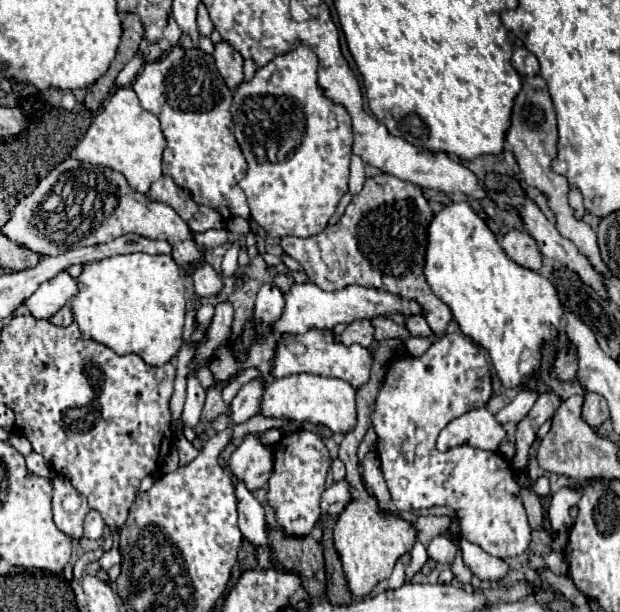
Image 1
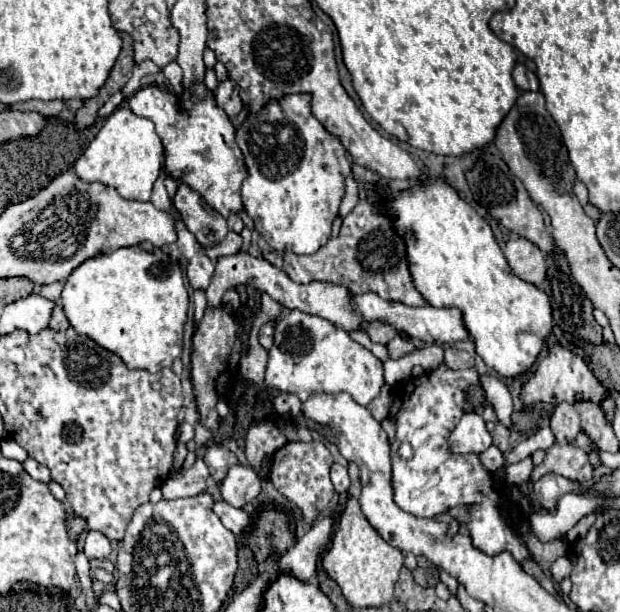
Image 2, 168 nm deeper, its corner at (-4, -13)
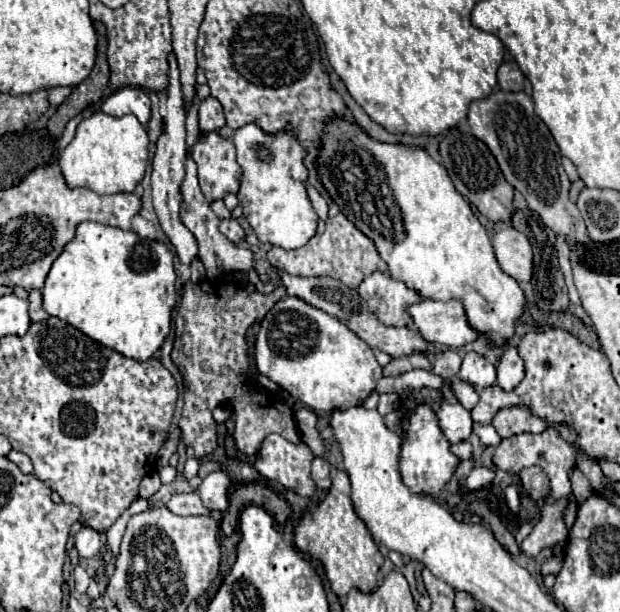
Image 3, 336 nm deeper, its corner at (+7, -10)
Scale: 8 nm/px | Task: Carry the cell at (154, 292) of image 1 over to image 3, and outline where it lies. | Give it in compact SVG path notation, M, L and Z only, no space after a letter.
M82 222L76 228L76 238L64 248L56 258L42 288L44 310L70 326L76 326L88 338L96 338L102 346L124 354L126 358L136 358L146 362L158 352L170 332L172 308L176 304L176 274L174 260L166 244L156 240L144 240L136 232L126 232L116 226L100 222Z

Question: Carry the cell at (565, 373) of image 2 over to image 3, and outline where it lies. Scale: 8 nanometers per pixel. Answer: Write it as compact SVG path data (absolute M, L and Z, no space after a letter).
M508 348L502 356L502 360L496 366L498 374L498 386L504 392L512 392L524 378L524 360L518 356L516 348Z

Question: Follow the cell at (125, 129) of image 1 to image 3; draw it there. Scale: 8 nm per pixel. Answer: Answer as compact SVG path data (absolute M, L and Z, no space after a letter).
M94 112L92 116L82 120L74 140L64 148L58 164L70 188L84 186L94 190L96 194L134 192L146 172L148 148L148 134L134 114L114 118L104 112Z

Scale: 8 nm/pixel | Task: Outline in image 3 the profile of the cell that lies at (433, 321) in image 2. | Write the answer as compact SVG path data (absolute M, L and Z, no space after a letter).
M422 300L418 304L408 306L408 328L418 332L426 342L442 344L448 348L460 348L478 338L478 332L470 328L464 308L458 300Z

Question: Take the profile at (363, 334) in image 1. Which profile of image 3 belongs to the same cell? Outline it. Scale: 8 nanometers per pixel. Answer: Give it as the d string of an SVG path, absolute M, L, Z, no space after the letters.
M382 272L370 274L358 288L360 298L368 304L368 310L386 326L406 326L408 314L406 306L420 302L418 292L410 290L406 284L384 276Z

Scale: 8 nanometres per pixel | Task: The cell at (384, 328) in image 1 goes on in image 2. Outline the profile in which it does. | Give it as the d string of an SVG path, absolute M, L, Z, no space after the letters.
M399 333L399 335L387 345L387 349L389 349L389 357L391 357L391 359L401 359L401 357L413 353L413 351L415 351L415 345L413 345L411 337L407 337L405 333Z

